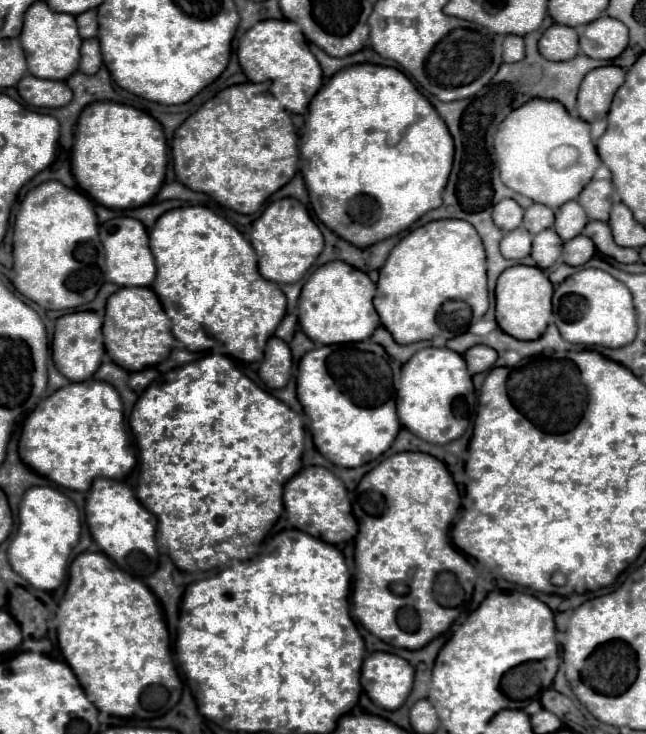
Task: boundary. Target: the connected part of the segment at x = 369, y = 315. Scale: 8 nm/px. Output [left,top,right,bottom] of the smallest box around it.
[298,261,380,345]

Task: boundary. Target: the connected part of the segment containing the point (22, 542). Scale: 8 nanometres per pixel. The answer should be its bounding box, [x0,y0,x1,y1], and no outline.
[8,487,80,589]

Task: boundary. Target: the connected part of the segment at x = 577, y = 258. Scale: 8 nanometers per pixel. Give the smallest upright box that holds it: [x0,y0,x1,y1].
[562,235,596,265]

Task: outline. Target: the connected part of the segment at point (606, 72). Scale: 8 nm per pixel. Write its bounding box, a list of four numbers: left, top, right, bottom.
[578,65,626,123]

